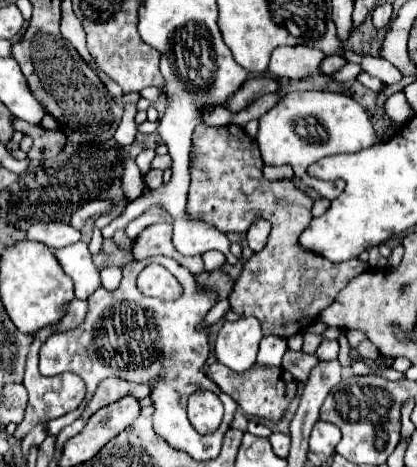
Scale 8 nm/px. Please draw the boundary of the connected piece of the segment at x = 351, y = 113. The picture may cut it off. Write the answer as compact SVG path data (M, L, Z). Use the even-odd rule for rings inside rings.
M295 91L285 95L277 107L259 119L257 143L265 165L289 163L307 187L313 187L327 199L337 199L343 185L323 185L319 179L307 175L307 167L327 155L357 153L375 145L375 131L365 109L347 95L329 91Z

